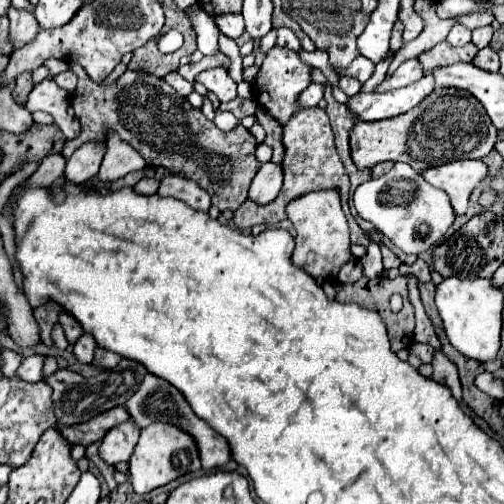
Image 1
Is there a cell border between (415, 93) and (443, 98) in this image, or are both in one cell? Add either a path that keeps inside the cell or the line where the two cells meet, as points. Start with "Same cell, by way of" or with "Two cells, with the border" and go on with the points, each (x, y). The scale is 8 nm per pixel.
Two cells, with the border (358, 120), (371, 122), (398, 117), (421, 103), (436, 87)

